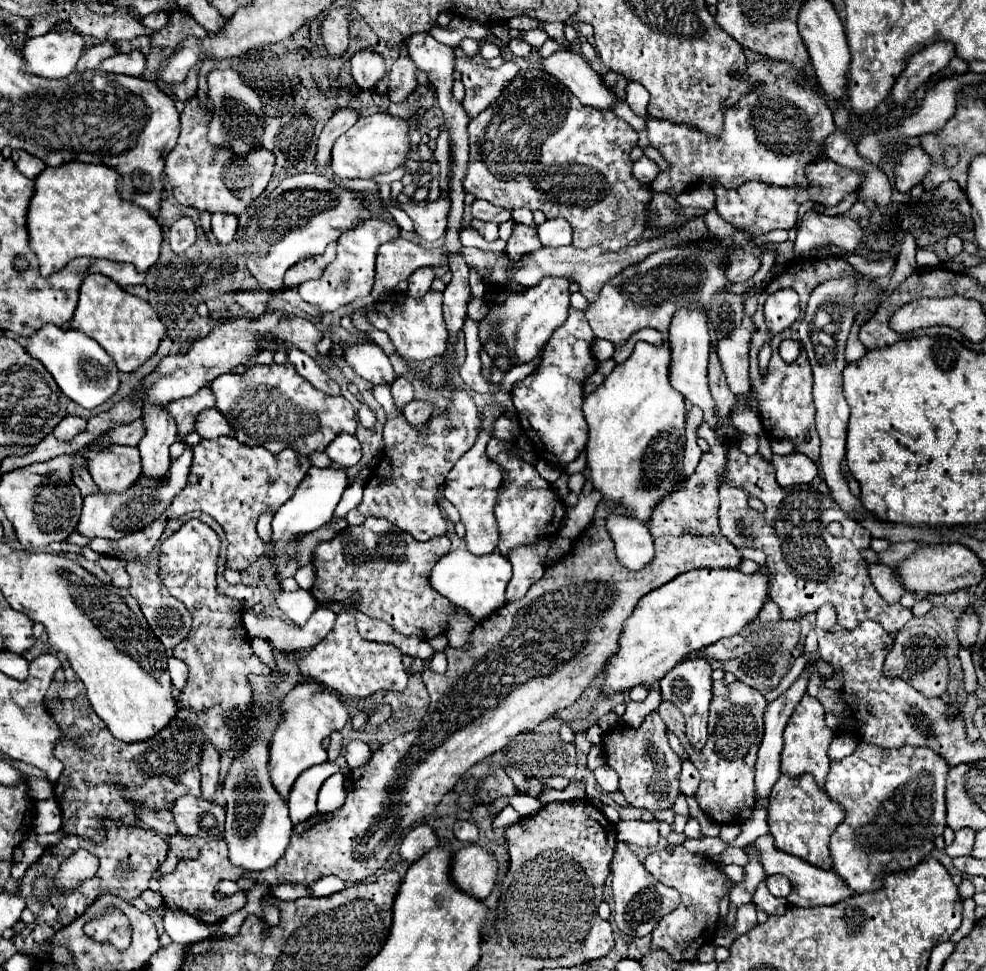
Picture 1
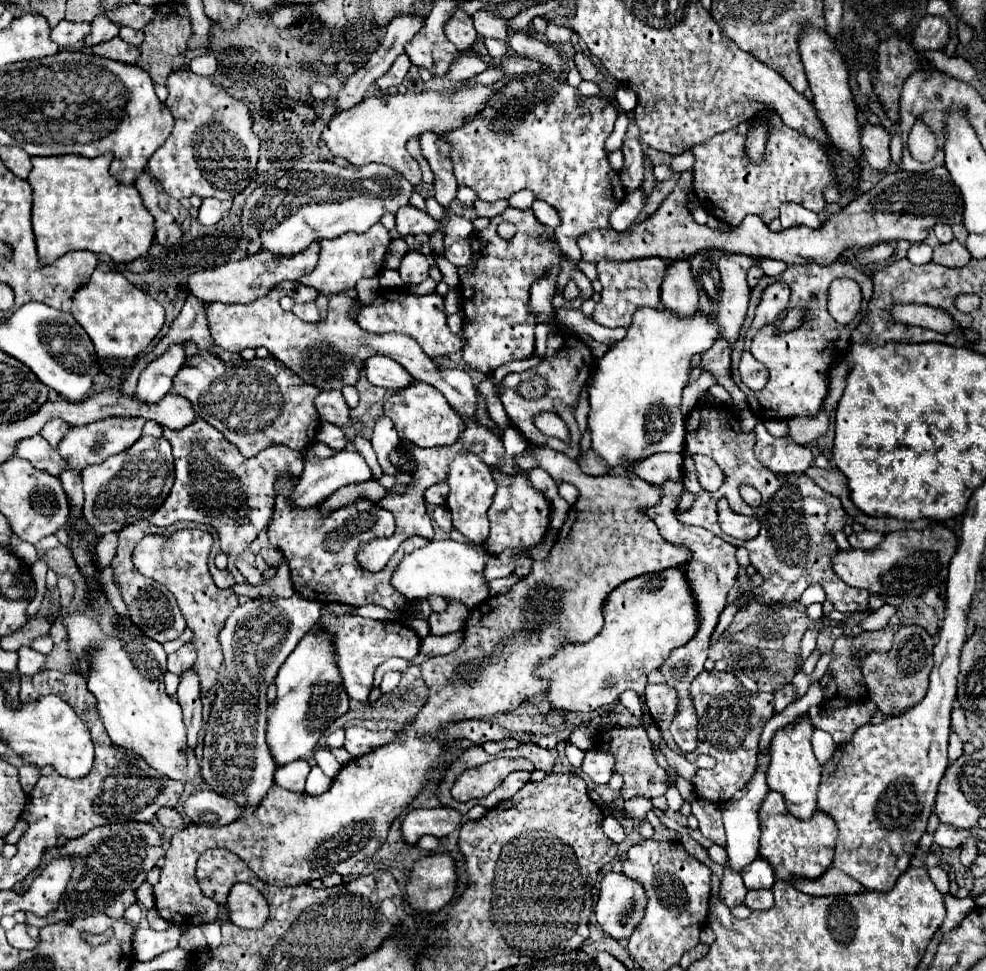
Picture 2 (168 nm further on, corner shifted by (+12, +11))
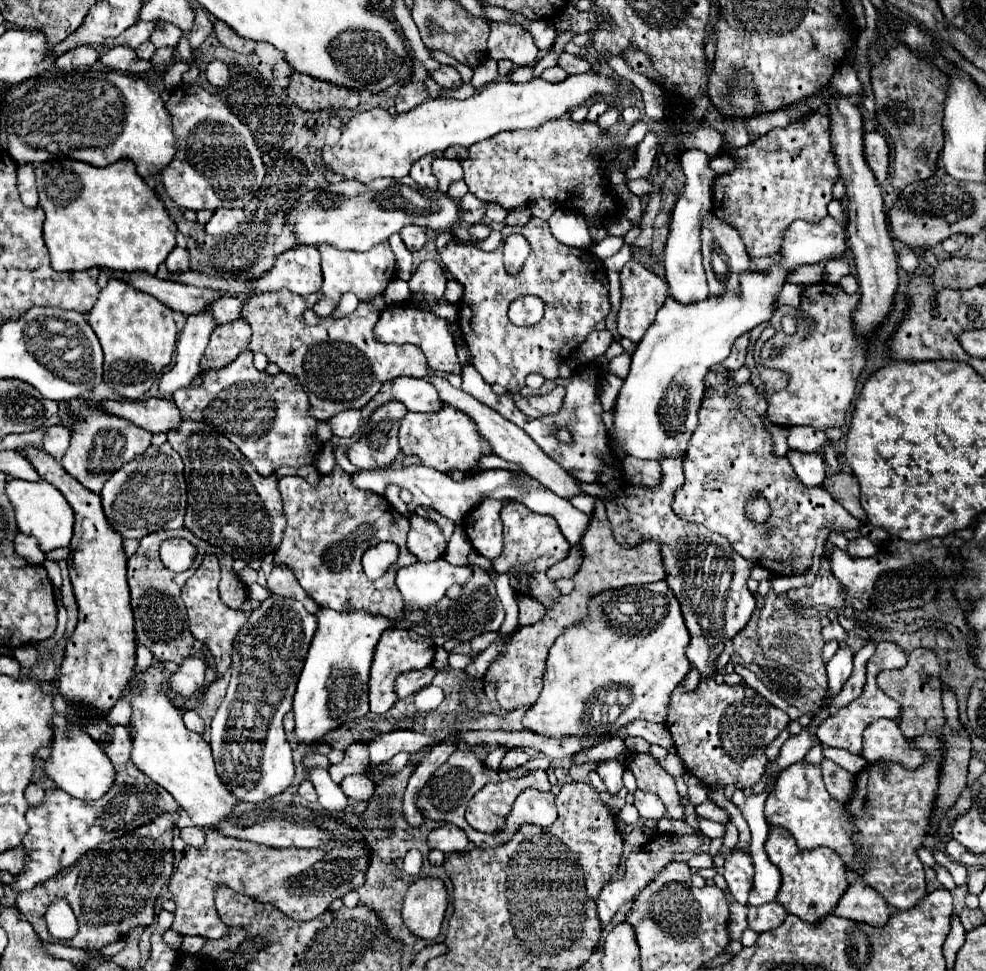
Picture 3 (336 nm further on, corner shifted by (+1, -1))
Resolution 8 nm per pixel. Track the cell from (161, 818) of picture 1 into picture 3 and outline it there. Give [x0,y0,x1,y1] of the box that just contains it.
[181,828,205,846]

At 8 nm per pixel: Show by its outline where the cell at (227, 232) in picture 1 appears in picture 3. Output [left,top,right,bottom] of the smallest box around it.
[205,208,245,236]

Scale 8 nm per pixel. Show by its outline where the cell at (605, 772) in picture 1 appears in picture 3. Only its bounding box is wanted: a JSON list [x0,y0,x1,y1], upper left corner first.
[597,760,623,794]

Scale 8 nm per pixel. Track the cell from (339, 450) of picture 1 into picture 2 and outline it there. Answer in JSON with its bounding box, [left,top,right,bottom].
[316,422,348,452]

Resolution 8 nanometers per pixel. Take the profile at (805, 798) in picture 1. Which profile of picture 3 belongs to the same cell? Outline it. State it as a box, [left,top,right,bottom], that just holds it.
[765,826,849,924]

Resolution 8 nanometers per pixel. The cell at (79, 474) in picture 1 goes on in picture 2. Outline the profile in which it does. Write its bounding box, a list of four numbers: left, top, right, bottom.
[16,436,68,476]

